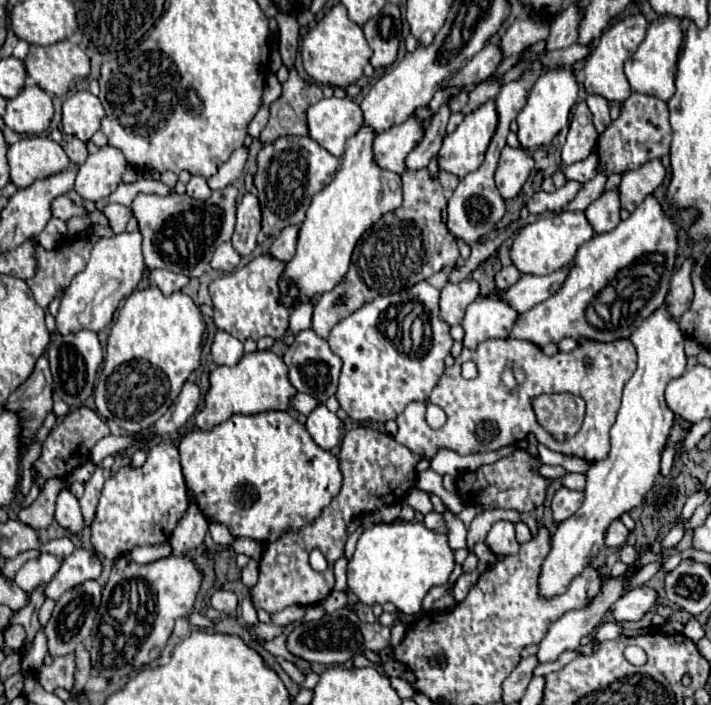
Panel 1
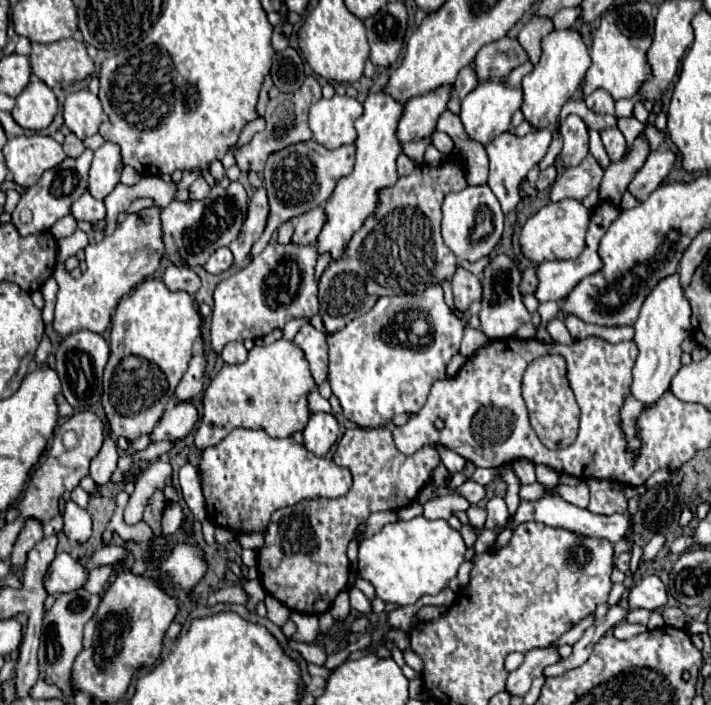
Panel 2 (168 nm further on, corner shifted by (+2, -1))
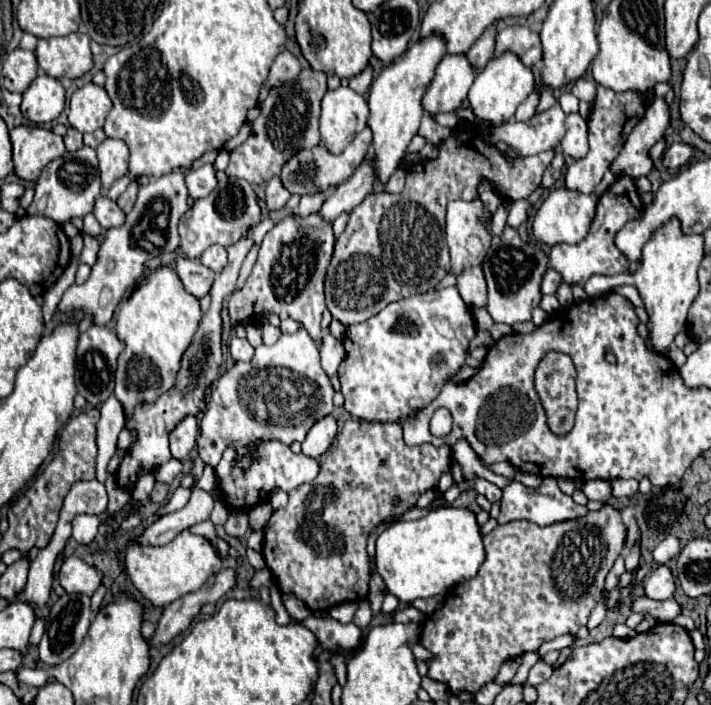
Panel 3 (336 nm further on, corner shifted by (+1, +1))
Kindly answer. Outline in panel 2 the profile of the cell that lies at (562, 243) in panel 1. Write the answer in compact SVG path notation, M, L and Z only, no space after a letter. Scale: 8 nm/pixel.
M562 200L556 204L546 204L540 208L524 226L520 232L520 250L522 254L534 262L542 264L548 260L564 260L564 258L578 258L580 250L584 250L584 236L588 232L590 224L590 210L582 206L578 200Z

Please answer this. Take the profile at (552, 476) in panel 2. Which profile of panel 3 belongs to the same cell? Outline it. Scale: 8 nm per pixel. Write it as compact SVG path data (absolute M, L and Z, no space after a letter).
M543 478L541 488L537 488L537 490L527 488L521 482L517 482L517 480L511 480L501 492L503 492L501 514L497 518L499 524L511 522L511 520L529 520L529 522L535 522L539 526L549 526L549 524L555 524L555 522L573 520L573 518L581 518L581 516L587 514L585 506L577 504L571 496L567 496L567 494L563 494L559 490L555 478Z

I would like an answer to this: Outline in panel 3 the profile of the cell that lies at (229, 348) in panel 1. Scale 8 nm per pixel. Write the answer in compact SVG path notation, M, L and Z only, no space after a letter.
M233 338L229 344L229 350L233 360L243 360L243 362L249 362L255 352L255 348L245 338Z

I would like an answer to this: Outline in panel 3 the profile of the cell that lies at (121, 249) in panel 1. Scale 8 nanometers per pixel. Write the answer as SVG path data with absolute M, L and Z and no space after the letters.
M251 124L243 126L241 132L225 142L219 150L205 153L199 160L196 160L191 166L182 167L178 172L165 174L161 178L153 178L147 186L139 188L139 198L133 206L133 210L127 214L127 220L119 228L107 230L107 238L99 248L99 262L93 266L91 276L85 284L69 286L59 302L59 312L73 312L73 310L85 310L87 314L95 316L95 324L105 326L111 318L113 312L125 294L129 286L133 286L143 274L145 274L145 262L153 256L161 256L167 252L175 252L179 246L179 234L177 234L177 224L181 216L187 212L187 188L185 188L185 176L187 172L196 170L203 164L213 164L217 154L221 150L231 152L239 144L243 144L249 136Z

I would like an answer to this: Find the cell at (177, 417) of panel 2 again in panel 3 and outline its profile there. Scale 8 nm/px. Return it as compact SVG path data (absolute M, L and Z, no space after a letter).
M187 416L183 422L179 422L177 428L169 434L173 458L179 458L179 460L187 458L189 452L195 448L197 434L199 434L199 426L195 416Z

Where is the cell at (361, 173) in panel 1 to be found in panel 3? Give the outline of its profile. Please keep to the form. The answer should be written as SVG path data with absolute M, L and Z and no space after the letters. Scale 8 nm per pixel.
M441 34L421 36L417 38L407 52L399 58L399 62L387 66L371 84L369 90L369 110L371 116L367 120L367 126L373 130L373 144L371 148L377 154L377 174L379 182L385 182L399 166L399 162L405 156L405 150L411 142L411 138L417 134L419 122L423 118L423 96L431 84L431 78L435 76L435 68L441 62L441 58L447 54L445 40Z

